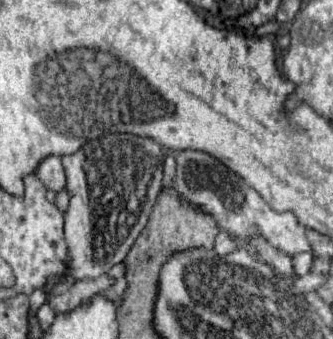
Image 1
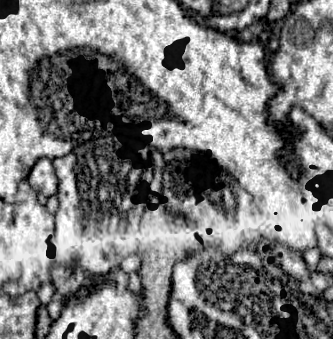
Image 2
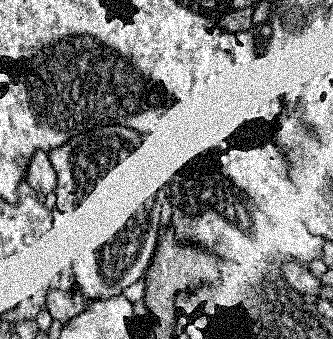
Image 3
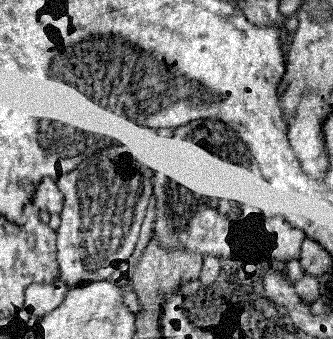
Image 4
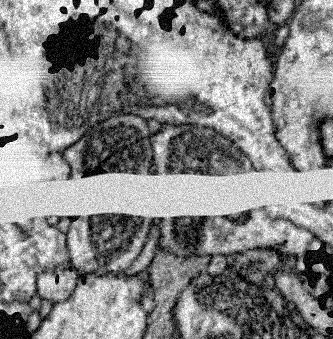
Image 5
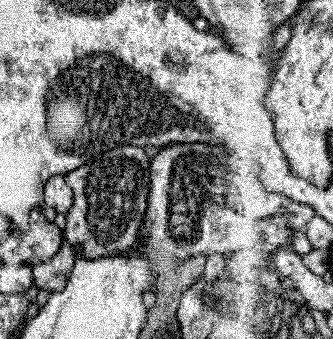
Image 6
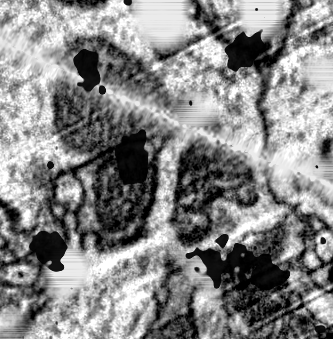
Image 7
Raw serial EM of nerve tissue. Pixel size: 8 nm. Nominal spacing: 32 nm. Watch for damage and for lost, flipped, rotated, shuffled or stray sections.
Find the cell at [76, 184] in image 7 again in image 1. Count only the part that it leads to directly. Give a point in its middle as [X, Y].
[51, 172]

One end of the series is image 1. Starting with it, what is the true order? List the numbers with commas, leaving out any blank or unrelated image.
1, 2, 3, 4, 5, 6, 7

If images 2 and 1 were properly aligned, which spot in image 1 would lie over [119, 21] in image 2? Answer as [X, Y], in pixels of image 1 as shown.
[128, 20]

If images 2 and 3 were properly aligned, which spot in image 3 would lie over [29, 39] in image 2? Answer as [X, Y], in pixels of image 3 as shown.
[23, 29]

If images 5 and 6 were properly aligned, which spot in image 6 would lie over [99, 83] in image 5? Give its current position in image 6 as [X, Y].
[101, 113]

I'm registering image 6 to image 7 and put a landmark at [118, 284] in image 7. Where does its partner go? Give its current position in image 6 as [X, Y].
[109, 290]

